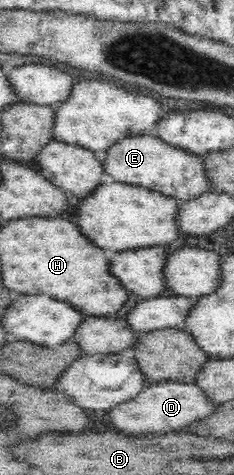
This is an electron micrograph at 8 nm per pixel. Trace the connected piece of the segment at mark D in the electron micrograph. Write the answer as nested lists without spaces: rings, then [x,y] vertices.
[[[161,381],[147,384],[135,398],[115,404],[107,414],[111,418],[111,424],[120,431],[130,435],[157,435],[181,431],[189,424],[213,414],[217,405],[209,402],[203,396],[203,390],[193,383],[181,383],[179,381]]]

